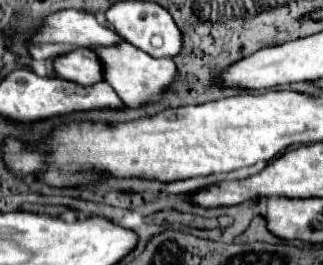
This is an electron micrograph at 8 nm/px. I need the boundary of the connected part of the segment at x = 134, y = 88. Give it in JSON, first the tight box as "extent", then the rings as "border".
{"extent":[91,42,177,108],"border":[[[119,42],[115,46],[91,46],[91,50],[103,62],[103,80],[111,84],[119,98],[131,108],[139,108],[143,102],[155,100],[161,90],[165,90],[173,82],[173,76],[177,72],[171,58],[151,58],[149,54],[127,42]]]}

